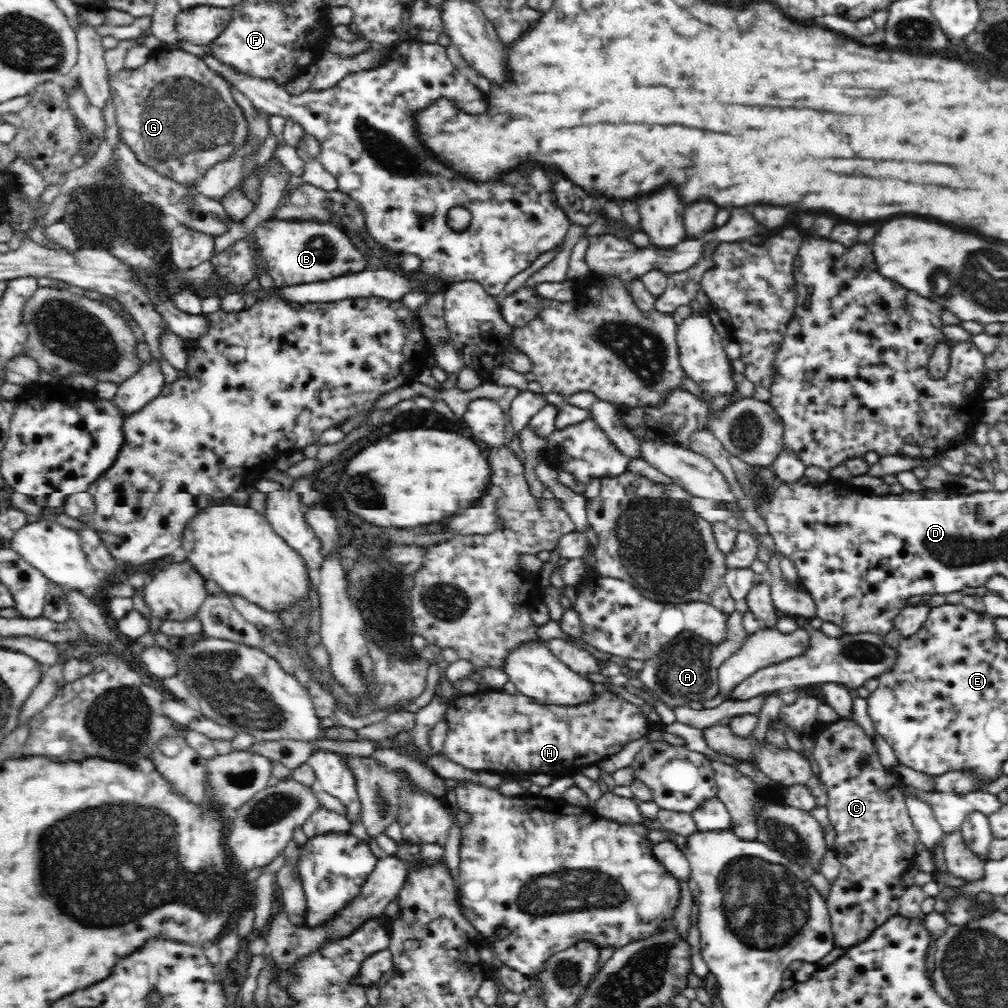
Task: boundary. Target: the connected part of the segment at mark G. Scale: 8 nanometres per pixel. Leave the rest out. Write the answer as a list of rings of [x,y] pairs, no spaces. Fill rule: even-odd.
[[[179,45],[151,54],[146,64],[138,68],[124,68],[116,74],[109,75],[109,85],[122,141],[136,153],[142,164],[154,170],[160,170],[163,175],[168,175],[176,182],[194,186],[197,179],[212,164],[224,160],[232,149],[236,150],[244,144],[247,136],[246,121],[244,121],[242,109],[233,99],[230,86],[214,71],[210,71],[204,61],[186,52]]]

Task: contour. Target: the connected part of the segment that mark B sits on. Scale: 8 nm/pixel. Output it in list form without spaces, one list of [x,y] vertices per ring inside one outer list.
[[[270,218],[260,223],[252,235],[260,246],[260,254],[266,260],[269,275],[276,286],[330,280],[368,267],[346,233],[330,223]]]

